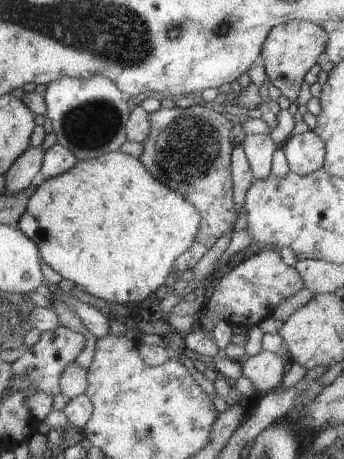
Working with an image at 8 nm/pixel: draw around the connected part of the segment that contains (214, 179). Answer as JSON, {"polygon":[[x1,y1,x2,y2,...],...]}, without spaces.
{"polygon":[[200,104,192,105,189,108,174,107,171,109,160,108,158,111,149,114,150,133,143,143,144,153,139,157,142,165,158,178,158,181,164,182,170,189,178,190,188,201,191,201,200,212,201,224,197,236,194,238,192,247,185,251,175,261,175,269,178,274,193,269,206,255,206,252,218,241,218,238,234,227,236,221,236,211,232,201,232,172,230,144,230,131,234,126,234,120,225,113,218,113,209,110]]}

